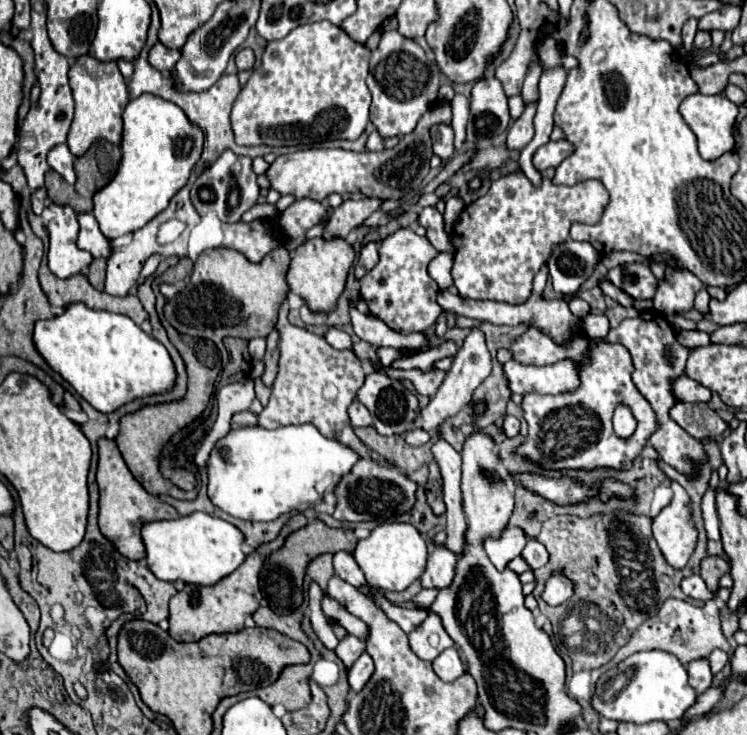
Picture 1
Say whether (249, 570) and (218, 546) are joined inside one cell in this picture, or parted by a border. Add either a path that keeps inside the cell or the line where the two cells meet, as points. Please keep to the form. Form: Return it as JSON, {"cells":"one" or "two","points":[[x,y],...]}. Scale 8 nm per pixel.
{"cells":"two","points":[[181,584],[212,586],[225,576],[231,575],[231,572],[234,572],[243,563],[243,560],[246,560],[247,551]]}

